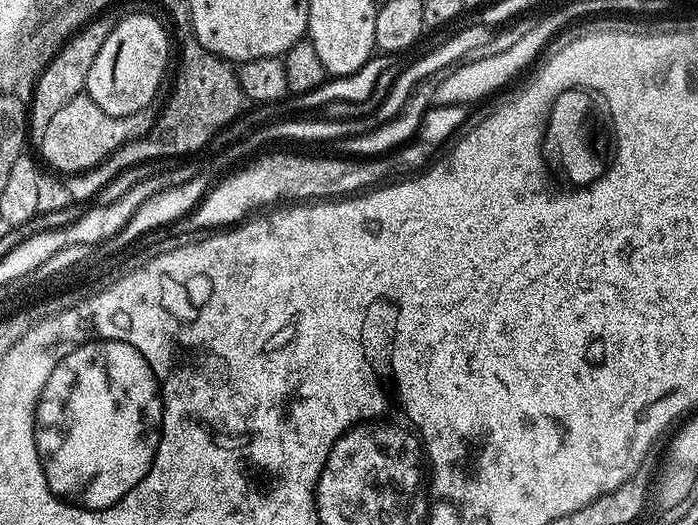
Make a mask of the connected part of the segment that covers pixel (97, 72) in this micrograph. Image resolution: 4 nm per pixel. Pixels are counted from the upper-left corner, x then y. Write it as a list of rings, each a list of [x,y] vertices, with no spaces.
[[[146,13],[125,15],[110,30],[110,38],[102,42],[102,50],[98,50],[94,66],[90,66],[86,95],[98,102],[106,114],[134,114],[153,103],[168,68],[168,36],[170,40],[169,30],[158,21],[155,15]]]

